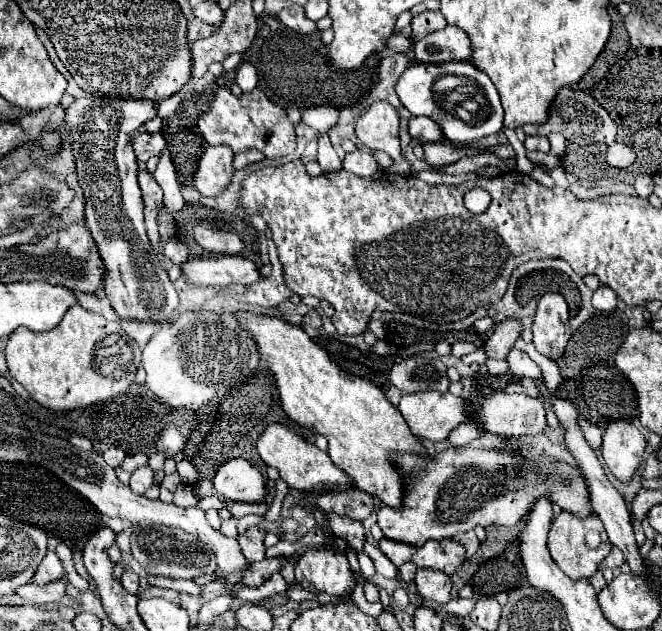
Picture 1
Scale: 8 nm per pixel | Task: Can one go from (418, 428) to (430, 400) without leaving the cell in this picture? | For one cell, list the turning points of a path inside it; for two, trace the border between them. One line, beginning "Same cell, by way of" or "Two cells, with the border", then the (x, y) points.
Same cell, by way of (421, 414)

